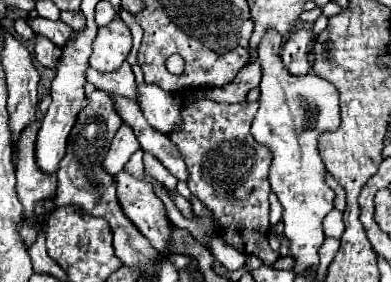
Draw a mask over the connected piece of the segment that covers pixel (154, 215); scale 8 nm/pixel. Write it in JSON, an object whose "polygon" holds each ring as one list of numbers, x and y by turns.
{"polygon":[[120,171,116,175,116,189,122,211,134,221,136,229,150,241,150,245,154,249,168,247,172,225,166,217,164,203,154,193,154,187,132,177,128,171]]}

